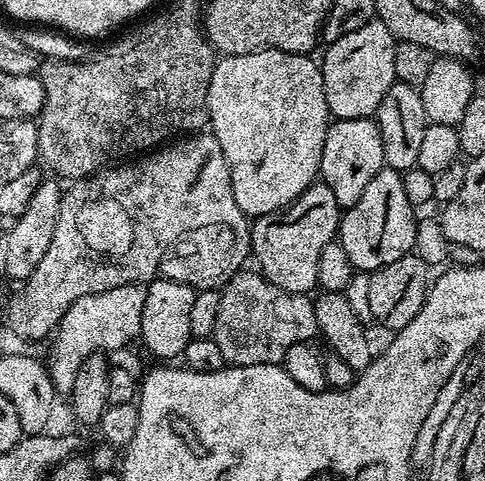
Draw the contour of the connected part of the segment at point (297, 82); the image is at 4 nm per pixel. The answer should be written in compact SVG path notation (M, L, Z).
M259 49L250 55L234 55L233 57L221 56L217 60L212 78L210 79L210 91L208 92L208 119L210 122L210 132L218 139L222 147L222 155L226 155L226 163L230 171L230 183L234 187L234 200L238 207L244 212L245 217L255 219L273 213L279 209L284 209L301 197L312 184L319 178L320 164L322 163L322 147L326 143L326 135L330 124L330 114L326 103L326 91L324 90L324 80L319 64L311 56L303 53L287 53L277 49Z

